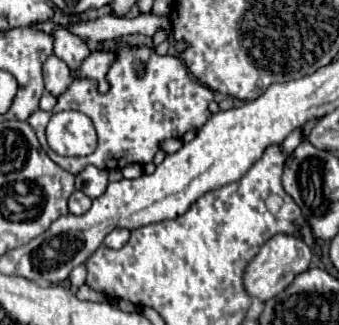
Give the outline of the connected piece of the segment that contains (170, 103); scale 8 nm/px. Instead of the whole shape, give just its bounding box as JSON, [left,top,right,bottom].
[31,45,213,175]

